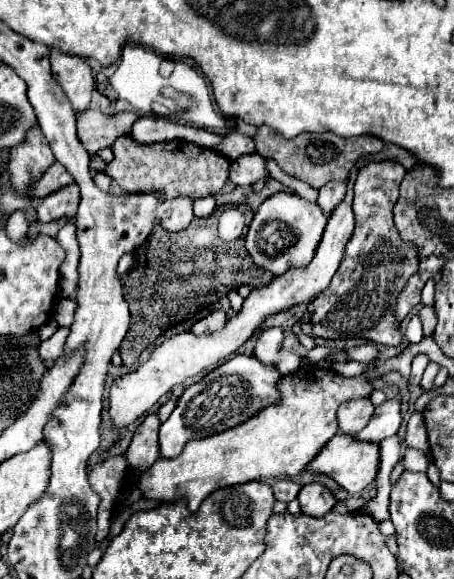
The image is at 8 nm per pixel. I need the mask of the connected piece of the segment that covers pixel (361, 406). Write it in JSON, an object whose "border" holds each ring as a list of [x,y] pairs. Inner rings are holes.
{"border":[[[351,399],[343,403],[337,409],[337,421],[339,421],[339,431],[353,435],[359,433],[371,419],[375,407],[369,399]]]}

